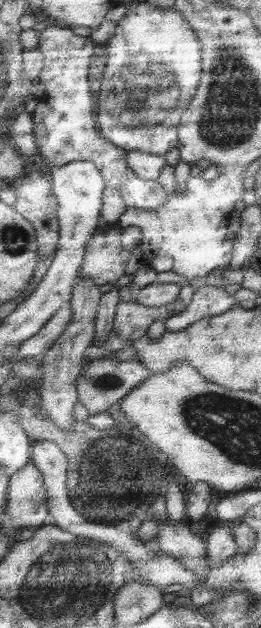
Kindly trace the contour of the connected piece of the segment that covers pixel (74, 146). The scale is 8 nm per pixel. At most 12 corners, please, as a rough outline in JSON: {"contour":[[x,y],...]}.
{"contour":[[47,26],[32,114],[49,169],[93,162],[128,208],[161,207],[126,150],[98,129],[89,90],[92,40]]}

